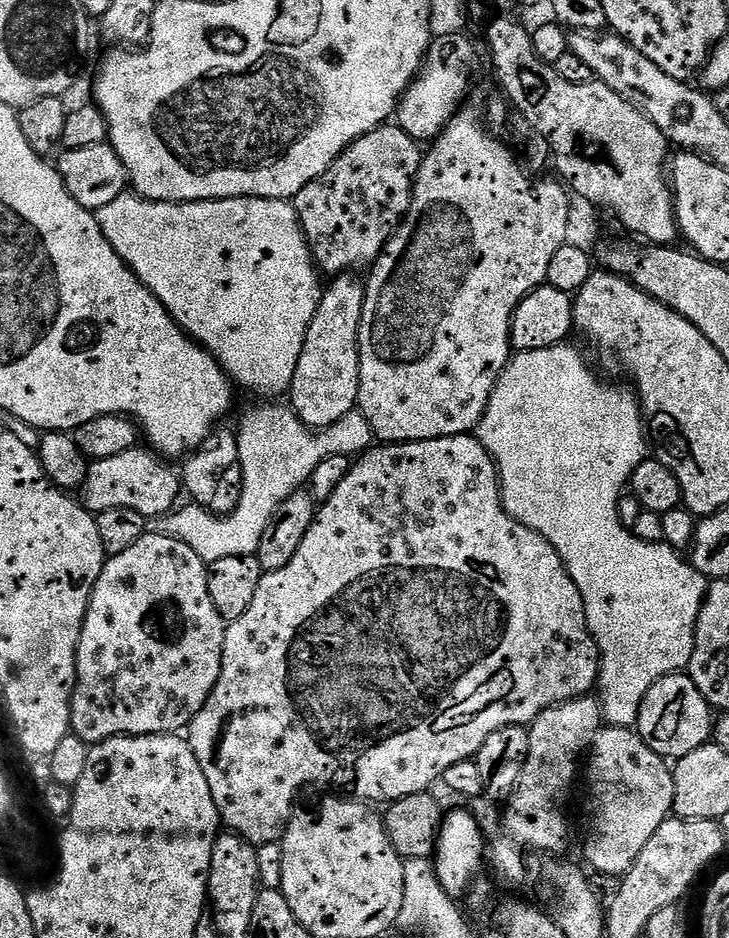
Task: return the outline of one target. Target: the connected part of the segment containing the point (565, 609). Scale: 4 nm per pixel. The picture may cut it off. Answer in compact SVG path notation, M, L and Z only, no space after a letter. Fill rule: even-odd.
M472 434L462 436L447 436L437 440L415 440L409 444L385 444L373 446L364 453L363 456L355 457L352 468L342 478L338 490L330 494L328 500L319 505L314 522L310 530L306 530L306 538L302 538L302 546L298 546L298 551L282 570L265 572L258 582L258 591L254 593L254 602L250 602L250 610L242 614L242 618L231 621L224 630L224 645L222 646L222 670L210 698L202 706L200 713L192 719L191 724L186 729L186 739L188 745L194 750L194 758L198 758L198 766L202 766L202 774L206 774L206 782L210 782L210 794L214 794L214 802L220 811L220 819L225 829L231 830L236 835L249 840L251 844L274 844L283 837L288 829L288 819L292 816L297 807L296 795L303 790L307 784L332 784L337 780L344 788L352 788L351 795L361 802L391 802L401 800L410 794L427 792L433 786L432 783L439 781L450 770L450 766L455 766L463 760L470 760L476 757L478 750L482 750L482 742L494 734L494 730L502 730L506 726L515 724L517 726L531 725L532 721L538 718L546 710L550 710L559 704L565 704L567 700L578 700L581 696L589 695L597 687L600 678L600 651L596 645L596 639L592 637L592 631L588 628L586 618L586 606L574 578L566 570L558 550L542 538L530 526L518 522L512 517L502 502L500 493L500 472L496 468L496 463L492 461L492 456L482 446L482 442Z

